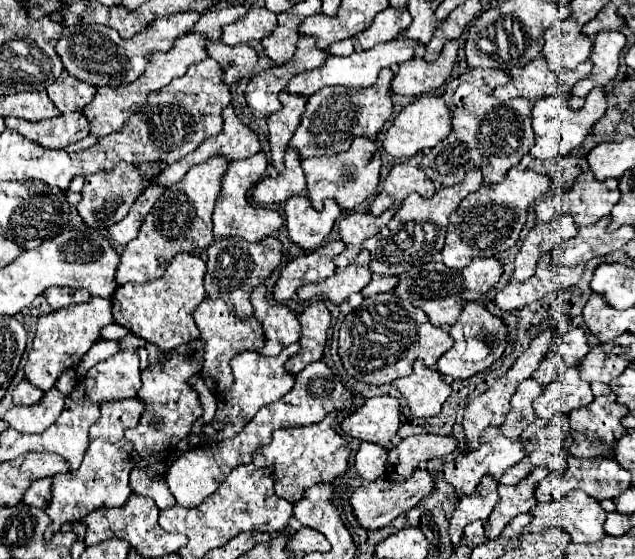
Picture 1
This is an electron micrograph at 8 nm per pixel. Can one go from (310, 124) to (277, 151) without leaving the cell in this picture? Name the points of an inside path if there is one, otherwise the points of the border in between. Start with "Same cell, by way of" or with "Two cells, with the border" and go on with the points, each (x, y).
Two cells, with the border (289, 147), (288, 144), (290, 143), (290, 140), (292, 139), (294, 132), (297, 130), (297, 127), (300, 125), (300, 120), (307, 104), (306, 100)

